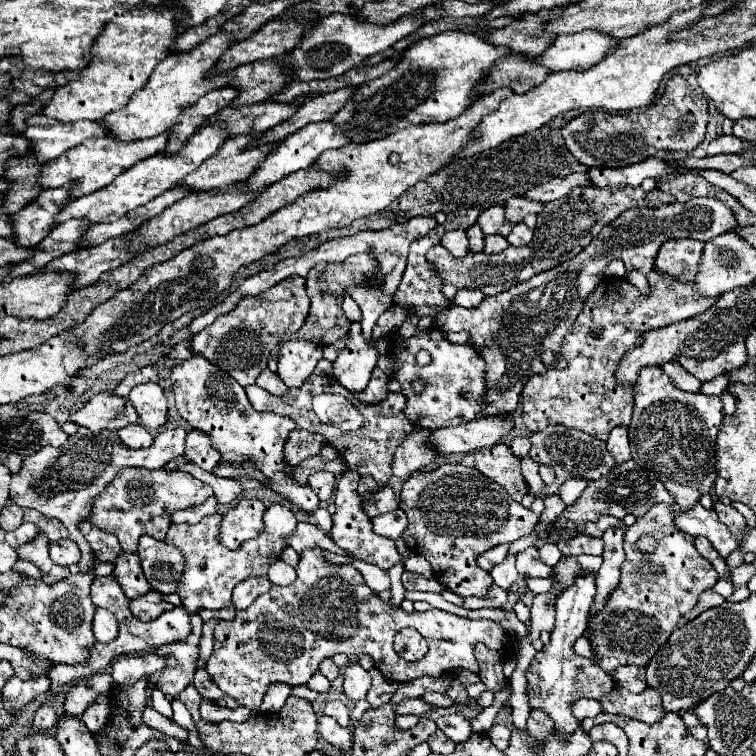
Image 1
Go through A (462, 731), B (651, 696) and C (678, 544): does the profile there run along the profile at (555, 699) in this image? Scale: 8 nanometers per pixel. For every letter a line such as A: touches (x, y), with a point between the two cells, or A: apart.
A: apart
B: touches (607, 693)
C: touches (601, 668)

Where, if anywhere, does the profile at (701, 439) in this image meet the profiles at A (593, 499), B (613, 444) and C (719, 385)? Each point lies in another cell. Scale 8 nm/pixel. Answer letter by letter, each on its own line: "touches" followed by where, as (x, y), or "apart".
A: touches (658, 477)
B: touches (629, 442)
C: touches (709, 395)

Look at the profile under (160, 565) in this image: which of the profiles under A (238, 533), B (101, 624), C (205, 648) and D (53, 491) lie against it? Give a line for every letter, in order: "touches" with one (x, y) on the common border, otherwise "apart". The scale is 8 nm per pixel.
A: apart
B: apart
C: apart
D: apart

